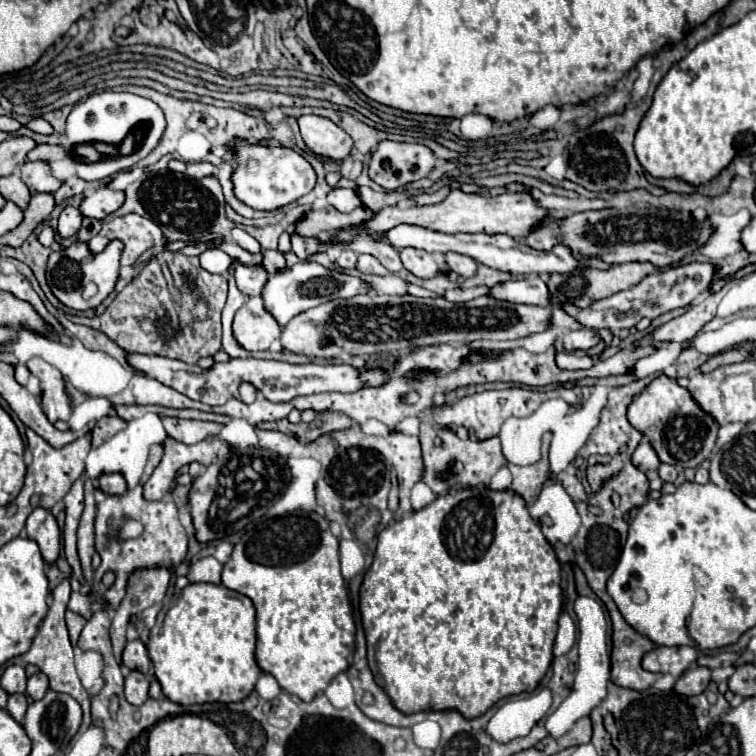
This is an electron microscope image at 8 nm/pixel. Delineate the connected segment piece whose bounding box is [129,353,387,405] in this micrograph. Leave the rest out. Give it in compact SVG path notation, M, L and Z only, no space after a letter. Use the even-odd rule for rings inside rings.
M129 353L129 363L137 371L207 405L223 405L227 399L231 399L237 393L237 387L243 381L253 383L261 391L261 395L273 403L287 403L289 399L295 399L299 395L313 395L313 393L325 393L325 391L349 393L367 385L375 387L387 381L387 373L383 371L369 371L369 369L355 371L349 365L289 365L283 361L261 361L251 357L231 359L227 363L215 363L211 369L201 369L199 365L187 365L183 361L173 361L167 357L149 357L139 353Z

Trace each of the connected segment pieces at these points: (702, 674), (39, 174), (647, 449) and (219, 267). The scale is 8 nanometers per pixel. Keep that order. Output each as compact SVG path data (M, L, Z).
M697 667L695 671L685 671L673 685L673 691L677 695L699 695L707 689L707 685L711 683L709 679L711 671L705 667Z
M43 161L23 163L21 173L23 173L23 181L27 181L27 187L31 189L31 193L51 193L51 191L59 189L59 185L61 185L51 175L51 167Z
M643 439L643 441L639 443L639 447L635 449L635 453L633 453L633 465L635 465L639 471L643 471L643 473L647 473L647 471L651 471L651 469L657 469L657 467L661 465L657 453L655 453L653 447L647 443L647 439Z
M207 249L199 255L199 261L201 261L201 267L209 273L215 273L215 275L225 275L225 271L229 271L229 267L233 265L233 257L229 257L225 251L221 249Z

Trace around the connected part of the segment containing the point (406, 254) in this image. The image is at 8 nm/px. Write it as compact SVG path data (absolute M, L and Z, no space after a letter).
M415 247L403 249L401 251L401 261L403 261L405 269L419 279L431 279L439 271L435 255L427 253L427 251L421 251L421 249L415 249Z

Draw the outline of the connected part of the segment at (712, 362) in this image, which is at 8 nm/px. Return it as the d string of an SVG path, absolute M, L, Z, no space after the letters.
M729 349L729 351L723 351L723 353L719 353L719 355L711 357L709 361L705 361L705 363L699 367L699 371L703 371L703 373L709 373L709 371L713 371L713 369L721 367L721 365L743 363L743 361L745 361L745 353L741 353L739 349Z

